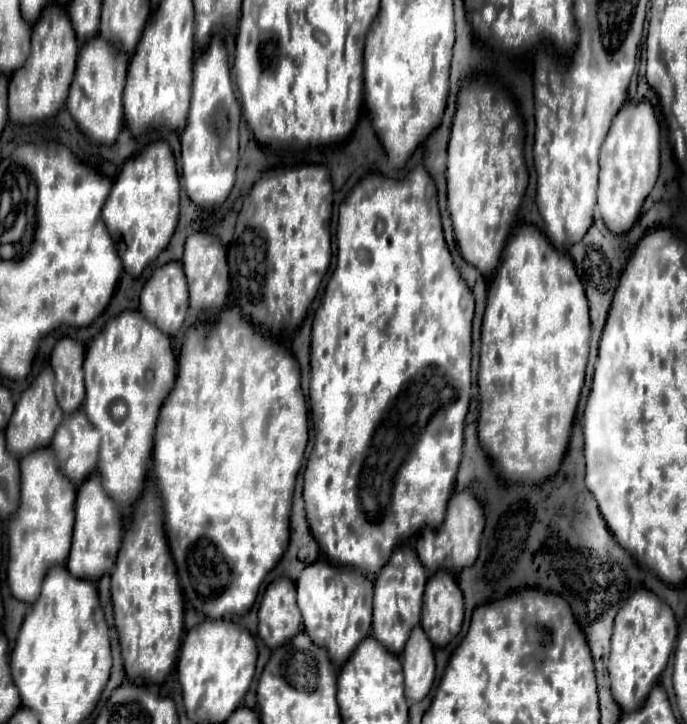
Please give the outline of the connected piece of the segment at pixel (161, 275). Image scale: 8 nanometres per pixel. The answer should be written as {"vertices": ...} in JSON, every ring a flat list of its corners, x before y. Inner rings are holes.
{"vertices":[[169,261,169,263,165,263,165,265,161,265,161,267,157,267,153,271,153,275,143,285,139,309,163,333,175,337,181,331,181,327,183,327,183,323,185,323,187,315,189,315,189,289,187,289,185,273,183,273,179,261]]}

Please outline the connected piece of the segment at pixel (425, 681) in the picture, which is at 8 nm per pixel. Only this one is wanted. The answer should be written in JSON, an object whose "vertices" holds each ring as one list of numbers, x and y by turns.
{"vertices":[[421,625,413,629,409,641,405,643,405,653,401,653,403,677,405,677,405,697,409,703,421,701,435,679,435,657,433,643,425,637]]}

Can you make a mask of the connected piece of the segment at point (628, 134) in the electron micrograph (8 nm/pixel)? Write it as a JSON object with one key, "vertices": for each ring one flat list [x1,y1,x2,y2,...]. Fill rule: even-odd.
{"vertices":[[647,99,625,101,617,117,613,117,607,139,599,155,599,191,597,191,597,215,613,233,625,233,631,229,645,197,651,193,659,175,659,139,661,127,655,111]]}

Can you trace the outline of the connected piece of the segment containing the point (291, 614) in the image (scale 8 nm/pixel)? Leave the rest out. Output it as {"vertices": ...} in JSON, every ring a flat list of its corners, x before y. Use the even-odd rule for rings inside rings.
{"vertices":[[277,577,263,593,259,607,259,637,267,647,279,647,303,629,295,597,295,583]]}

